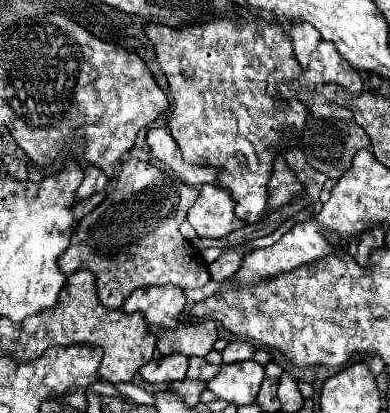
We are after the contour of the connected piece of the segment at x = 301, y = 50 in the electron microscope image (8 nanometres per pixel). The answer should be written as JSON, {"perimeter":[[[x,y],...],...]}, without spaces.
{"perimeter":[[[301,23],[299,27],[291,27],[289,35],[291,35],[293,47],[295,47],[297,61],[301,63],[303,69],[307,69],[309,67],[309,59],[311,59],[313,51],[317,49],[319,41],[321,41],[319,31],[315,31],[315,27],[311,27],[307,23]]]}

